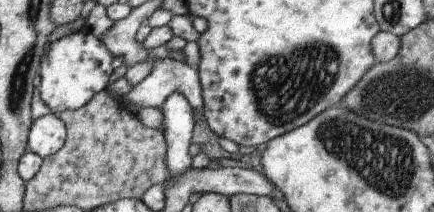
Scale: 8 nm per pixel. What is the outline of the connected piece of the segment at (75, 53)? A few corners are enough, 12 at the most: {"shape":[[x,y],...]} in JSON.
{"shape":[[88,30],[53,41],[38,74],[54,113],[104,91],[113,55]]}

